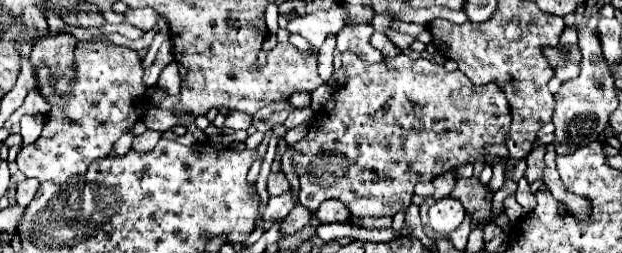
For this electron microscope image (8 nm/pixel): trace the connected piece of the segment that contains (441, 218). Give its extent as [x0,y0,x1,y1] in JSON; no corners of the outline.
[429,194,465,236]

